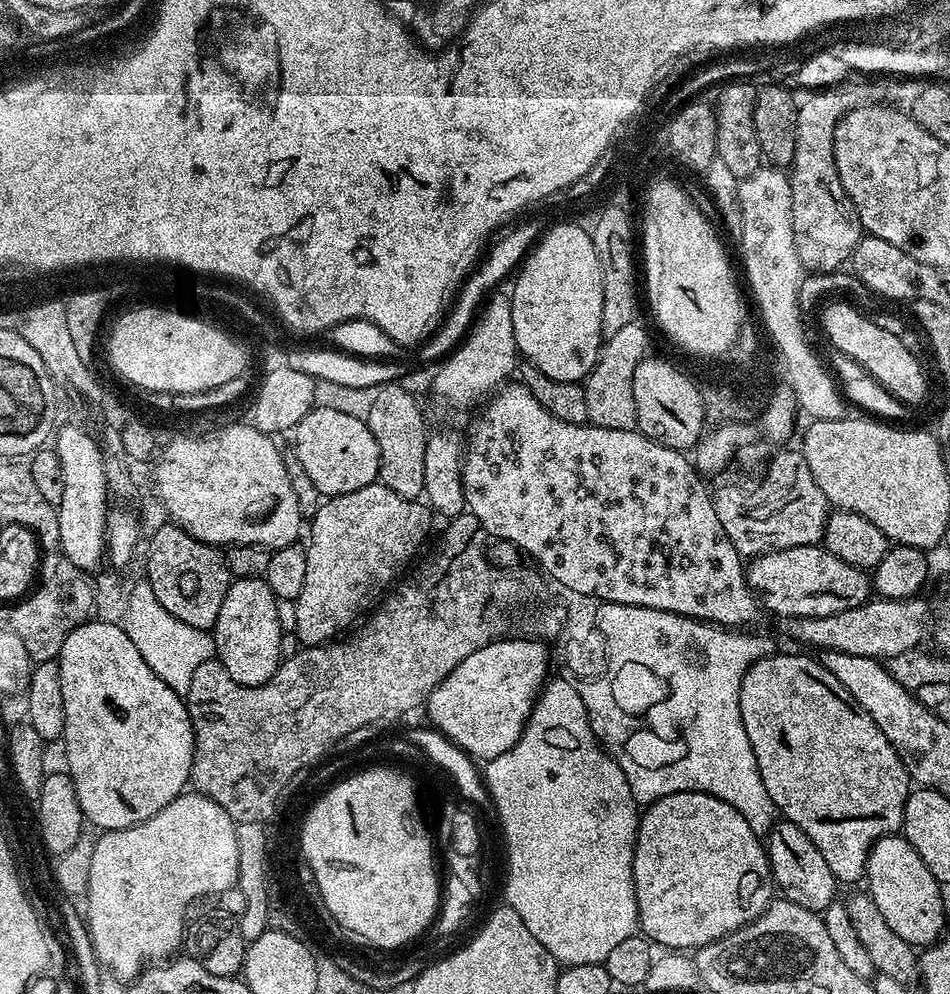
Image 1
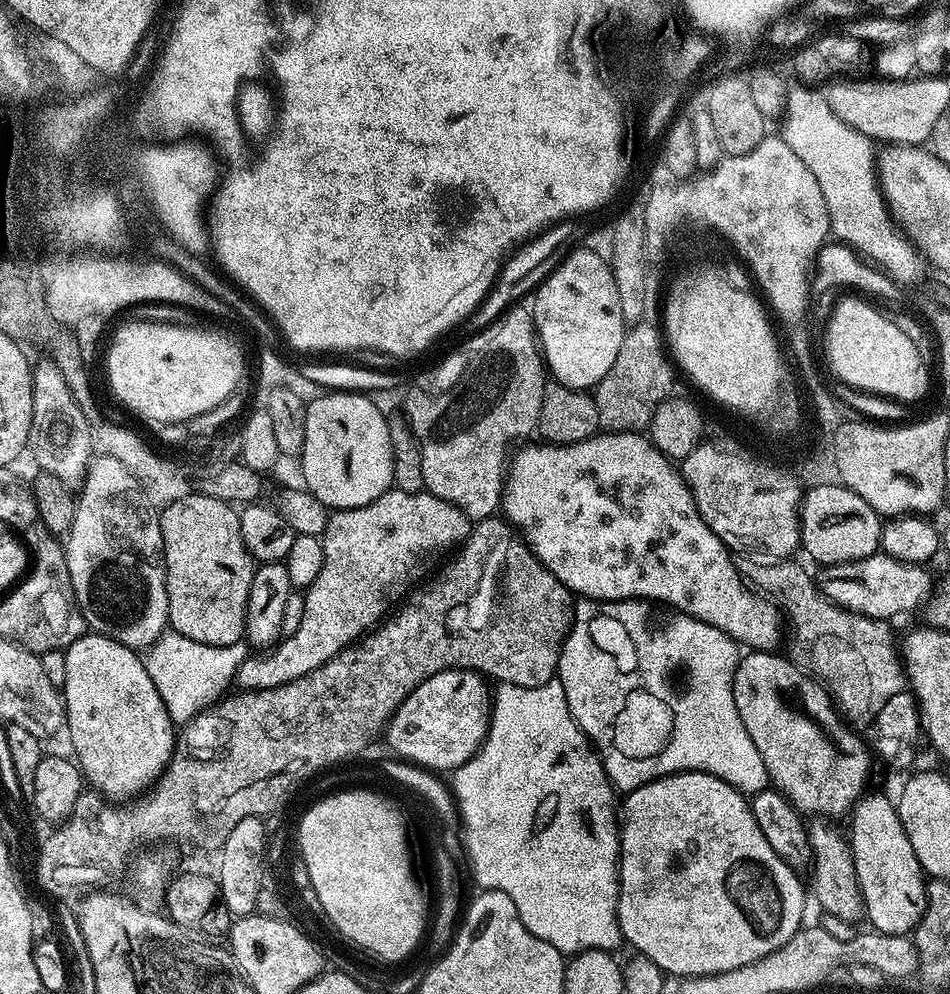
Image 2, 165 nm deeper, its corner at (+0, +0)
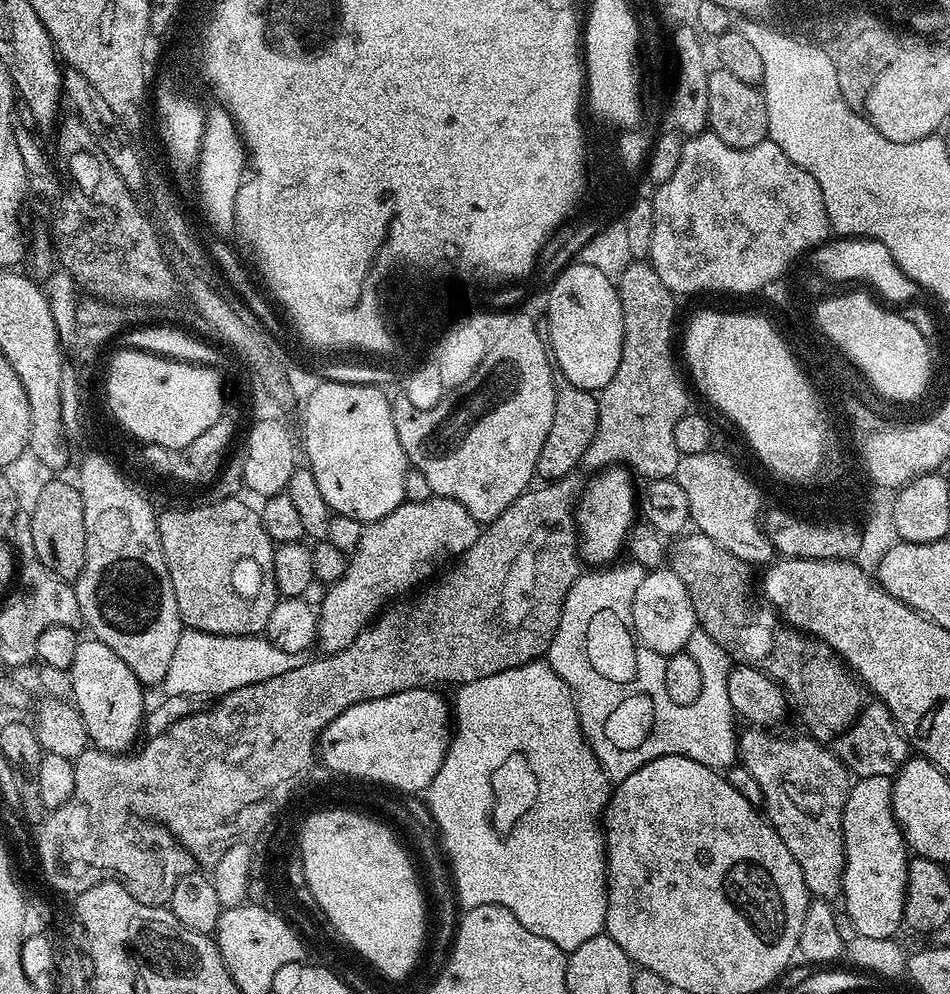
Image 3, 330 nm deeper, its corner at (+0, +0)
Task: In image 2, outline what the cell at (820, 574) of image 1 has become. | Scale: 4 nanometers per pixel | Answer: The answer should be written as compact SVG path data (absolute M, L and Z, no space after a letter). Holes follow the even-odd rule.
M877 554L870 558L855 560L849 564L830 564L819 569L820 593L840 608L869 616L875 620L891 621L911 608L919 609L934 587L928 577L927 567L919 564L903 564L894 558Z

